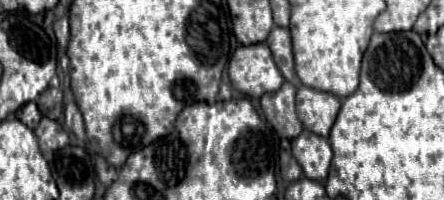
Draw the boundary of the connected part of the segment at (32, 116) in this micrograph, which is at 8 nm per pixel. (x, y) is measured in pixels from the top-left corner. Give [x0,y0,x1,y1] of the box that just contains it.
[19,102,42,129]

